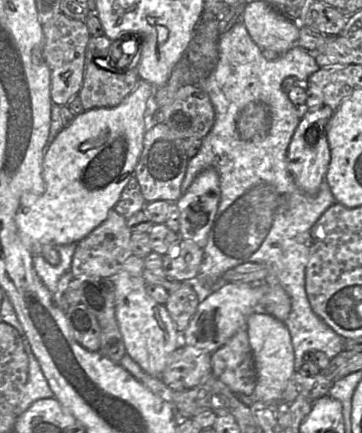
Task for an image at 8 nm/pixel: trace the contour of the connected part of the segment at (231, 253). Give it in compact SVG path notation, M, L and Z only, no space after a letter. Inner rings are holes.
M243 20L237 21L227 32L220 34L219 36L219 43L218 43L218 51L219 51L219 60L217 63L216 68L214 71L207 77L205 80L200 82L199 87L203 89L209 96L210 101L212 103L212 106L214 108L215 112L215 119L213 126L211 130L208 132L206 136L204 136L202 140L201 147L198 151L198 153L191 157L188 160L186 173L184 176L184 179L181 184L181 193L185 193L193 180L196 178L196 176L202 172L203 170L207 168L214 168L219 176L219 184L220 184L220 199L219 204L217 207L217 211L215 214L215 217L213 219L211 228L209 230L207 241L205 246L203 247L204 255L203 260L201 263L201 266L199 268L199 272L197 276L191 280L191 281L182 281L185 283L191 283L193 289L197 293L199 297L199 301L204 300L208 295L211 293L211 288L215 282L218 281L218 279L229 269L236 267L240 264L244 263L260 263L265 264L269 270L274 279L283 287L283 289L288 294L290 301L291 301L291 310L287 317L287 319L284 321L285 326L287 327L292 341L292 346L294 350L294 368L296 371L300 370L302 367L304 360L303 356L307 351L322 351L324 352L329 359L333 359L336 355L338 355L340 352L345 350L344 348L344 342L345 339L339 336L337 333L335 333L329 326L327 326L311 309L311 306L309 304L307 294L305 291L305 269L306 265L309 259L310 254L310 247L311 247L311 228L315 224L315 222L320 218L320 216L334 203L336 202L330 188L325 181L325 179L322 181L318 191L314 195L308 195L301 191L295 184L292 175L290 174L289 168L288 168L288 160L287 160L287 149L288 145L290 143L290 140L292 138L292 135L300 121L298 114L297 114L297 108L292 104L292 102L289 100L286 93L284 93L281 90L281 83L284 78L286 77L294 77L297 81L297 83L305 83L307 79L316 72L320 67L317 65L314 55L311 52L308 52L307 50L303 49L302 47L295 45L292 48L290 48L287 52L280 55L276 60L267 60L262 55L261 48L251 39ZM260 101L265 103L269 109L270 109L270 128L267 132L267 134L262 137L261 139L256 139L252 141L244 141L239 137L239 134L237 132L236 122L240 115L240 113L243 111L243 109L246 107L247 104L250 102Z

